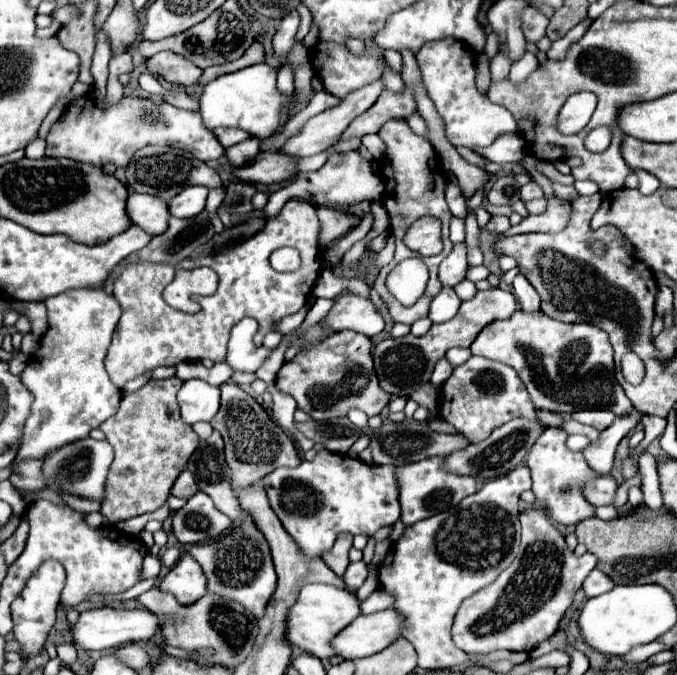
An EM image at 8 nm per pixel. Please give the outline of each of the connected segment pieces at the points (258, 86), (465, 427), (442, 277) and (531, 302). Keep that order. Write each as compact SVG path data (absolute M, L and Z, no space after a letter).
M259 63L259 65L245 67L241 71L221 75L221 77L209 81L199 95L199 103L201 103L199 113L201 113L203 125L207 129L239 127L239 129L245 129L247 133L251 133L253 137L267 139L269 135L275 133L275 129L279 125L281 109L291 111L291 107L297 103L295 97L285 99L277 91L275 79L277 79L277 69L273 69L267 63Z
M471 357L467 363L453 369L453 375L443 383L441 417L471 443L479 443L489 437L495 427L511 421L513 417L535 419L535 409L513 367L501 365L499 361L489 361L487 357Z
M465 243L453 247L449 257L439 267L439 281L445 287L455 287L459 281L465 279L467 273L467 257L465 257Z
M517 275L513 281L513 293L521 305L523 311L537 311L539 309L539 295L533 289L533 285L527 281L525 275Z

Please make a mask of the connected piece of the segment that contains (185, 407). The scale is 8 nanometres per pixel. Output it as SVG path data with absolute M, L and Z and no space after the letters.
M201 379L185 381L177 399L181 407L181 419L189 425L197 421L211 421L219 411L219 387L213 387Z

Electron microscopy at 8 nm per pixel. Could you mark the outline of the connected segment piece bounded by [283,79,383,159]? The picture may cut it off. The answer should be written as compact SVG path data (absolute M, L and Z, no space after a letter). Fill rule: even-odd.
M377 79L375 83L371 83L371 85L367 85L367 87L359 89L359 91L353 91L353 93L349 93L347 97L343 97L337 107L331 107L331 109L327 109L327 111L323 111L323 113L311 117L311 119L303 125L303 129L301 129L299 133L291 135L291 137L285 141L283 153L289 155L289 157L301 159L301 157L317 155L317 153L321 153L321 151L333 147L333 145L339 141L339 137L343 135L343 131L349 127L349 123L351 123L355 117L359 117L363 111L367 111L367 109L377 101L377 97L381 95L381 91L383 91L383 83L381 83L381 79Z

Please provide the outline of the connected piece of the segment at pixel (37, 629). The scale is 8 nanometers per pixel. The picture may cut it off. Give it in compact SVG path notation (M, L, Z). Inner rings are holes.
M49 559L29 577L29 583L25 583L25 589L19 593L19 597L11 605L11 615L15 623L15 639L21 643L21 655L27 659L31 655L37 655L43 649L43 643L49 635L49 631L55 625L55 613L61 597L61 589L65 585L65 569L61 563Z

